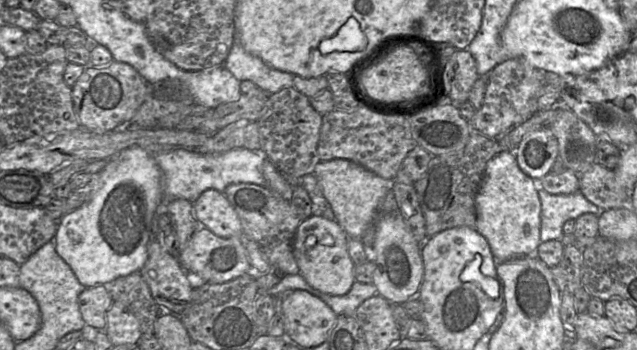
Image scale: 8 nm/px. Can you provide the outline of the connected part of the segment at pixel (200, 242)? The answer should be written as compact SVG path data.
M197 223L197 231L176 254L176 257L186 273L197 275L205 283L222 284L244 274L254 275L248 260L248 254L238 237L221 238Z

